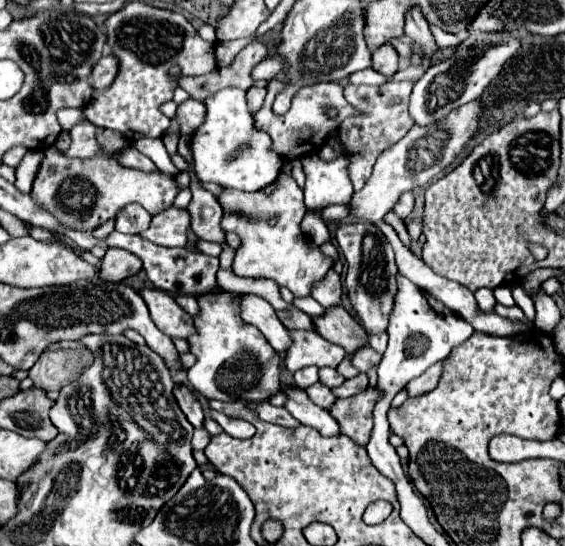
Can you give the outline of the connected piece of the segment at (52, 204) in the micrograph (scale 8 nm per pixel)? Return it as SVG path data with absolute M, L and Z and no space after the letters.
M96 129L96 141L100 145L100 153L92 159L72 159L62 153L56 145L44 149L42 165L36 173L32 193L46 211L54 211L58 221L64 227L74 227L78 231L94 231L108 219L114 219L116 211L130 203L140 203L150 215L156 215L172 205L178 195L176 179L164 175L162 171L144 173L138 169L128 169L120 165L112 155L124 149L124 135L110 129Z

